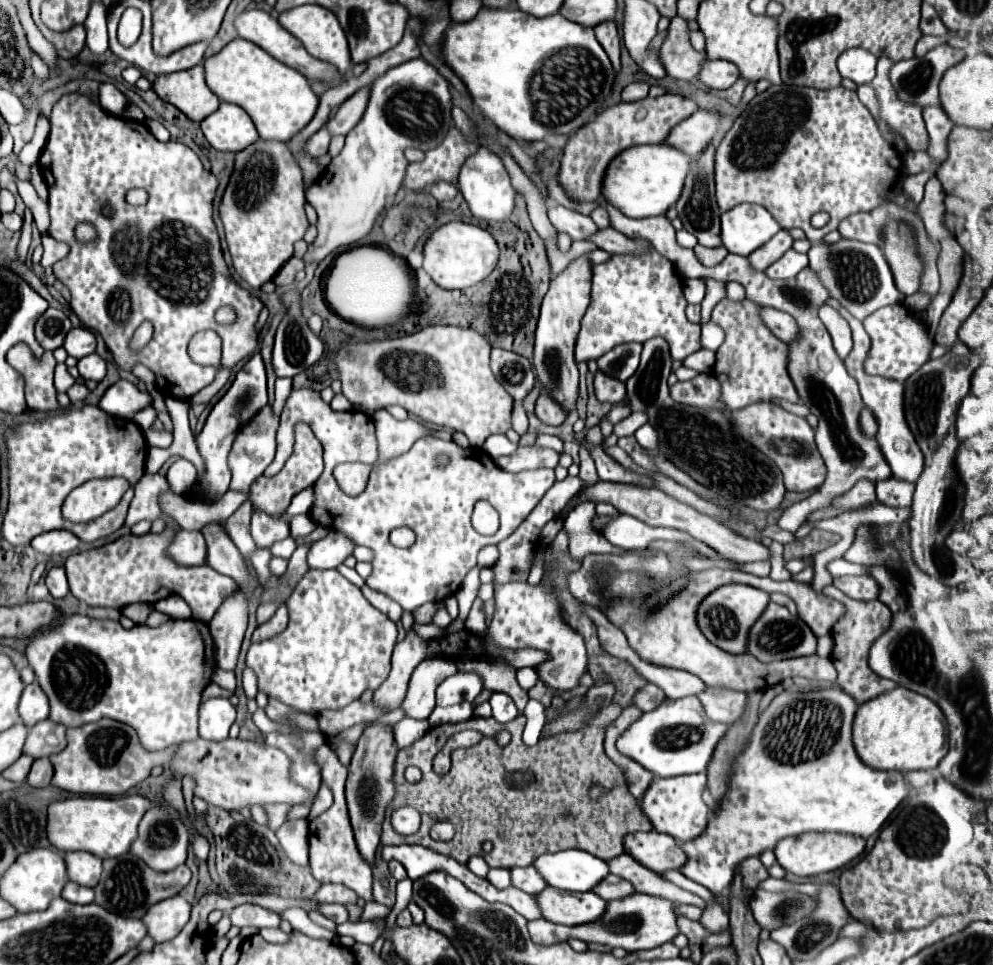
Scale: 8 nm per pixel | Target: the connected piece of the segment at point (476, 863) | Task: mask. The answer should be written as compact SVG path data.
M473 856L473 858L467 862L467 866L469 866L469 870L471 870L473 874L477 874L477 876L481 876L481 878L485 878L487 872L489 872L489 866L487 866L487 862L485 862L481 856Z

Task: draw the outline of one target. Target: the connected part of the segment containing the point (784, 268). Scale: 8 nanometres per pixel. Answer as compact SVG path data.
M787 250L775 264L771 264L765 274L773 280L787 280L795 278L807 266L807 254L799 254L795 250Z

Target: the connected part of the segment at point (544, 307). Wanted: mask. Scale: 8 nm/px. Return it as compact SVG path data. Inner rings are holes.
M587 256L577 258L569 268L551 282L551 288L541 304L541 316L535 332L535 352L533 368L539 384L543 384L545 394L553 398L565 412L575 410L579 398L579 370L573 358L573 344L577 338L579 322L589 306L589 288L591 288L591 264Z

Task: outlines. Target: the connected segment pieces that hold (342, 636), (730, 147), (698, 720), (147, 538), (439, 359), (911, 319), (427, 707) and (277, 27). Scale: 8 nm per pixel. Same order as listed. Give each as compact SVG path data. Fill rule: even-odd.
M309 570L285 604L289 611L289 626L273 638L253 642L247 652L247 666L255 670L259 690L281 700L283 704L291 704L299 712L319 714L327 708L339 710L359 698L367 688L377 690L381 686L391 668L397 628L383 612L365 600L355 584L351 584L337 570Z
M779 84L757 94L719 144L715 154L717 204L721 212L727 212L741 202L761 204L773 214L781 228L801 228L807 234L807 240L823 240L825 234L837 230L843 218L877 208L887 192L899 184L901 168L903 160L899 152L883 138L877 122L869 116L869 110L861 104L855 90L843 86L817 90ZM819 210L825 210L831 216L829 224L821 230L809 224L811 216Z
M689 696L677 702L667 698L659 708L643 714L641 720L633 722L629 730L617 740L617 748L621 754L637 760L643 768L651 770L655 776L661 778L695 774L705 772L709 768L715 746L727 734L727 730L729 730L727 724L713 722L707 718L697 698Z
M165 528L163 534L145 534L141 538L129 534L113 544L71 554L65 562L71 594L87 606L109 606L117 610L133 602L155 604L161 600L161 592L179 594L193 610L193 618L209 624L219 606L237 592L239 586L233 578L217 574L206 564L183 568L171 562L167 556L167 544L171 544L171 540L173 532Z
M427 326L415 334L395 340L375 340L357 346L345 346L335 356L343 394L353 406L381 410L391 404L403 406L409 414L431 422L439 428L463 432L473 448L481 448L491 434L505 434L511 428L513 398L497 384L489 368L491 344L471 328L459 326Z
M905 304L885 306L863 320L867 334L871 336L871 350L865 358L865 372L871 376L883 376L889 380L905 382L911 374L915 374L929 358L935 346L935 340L929 336L929 330L923 322L917 322L913 310Z
M449 658L423 660L413 672L413 676L409 680L407 696L401 704L403 710L407 712L407 716L415 718L415 720L429 718L429 714L435 708L435 690L437 690L437 686L445 678L453 676L455 672L457 672L455 664Z
M251 8L251 10L243 10L237 18L235 18L235 28L237 28L237 34L257 46L261 46L265 52L269 52L273 58L277 58L279 62L287 64L287 66L293 66L295 70L299 70L301 74L307 76L307 80L315 80L315 78L323 78L323 80L329 80L333 82L335 78L339 80L337 76L337 70L327 64L327 62L321 62L317 58L313 58L305 48L303 44L291 36L275 18L271 18L265 10L257 10L257 8Z

